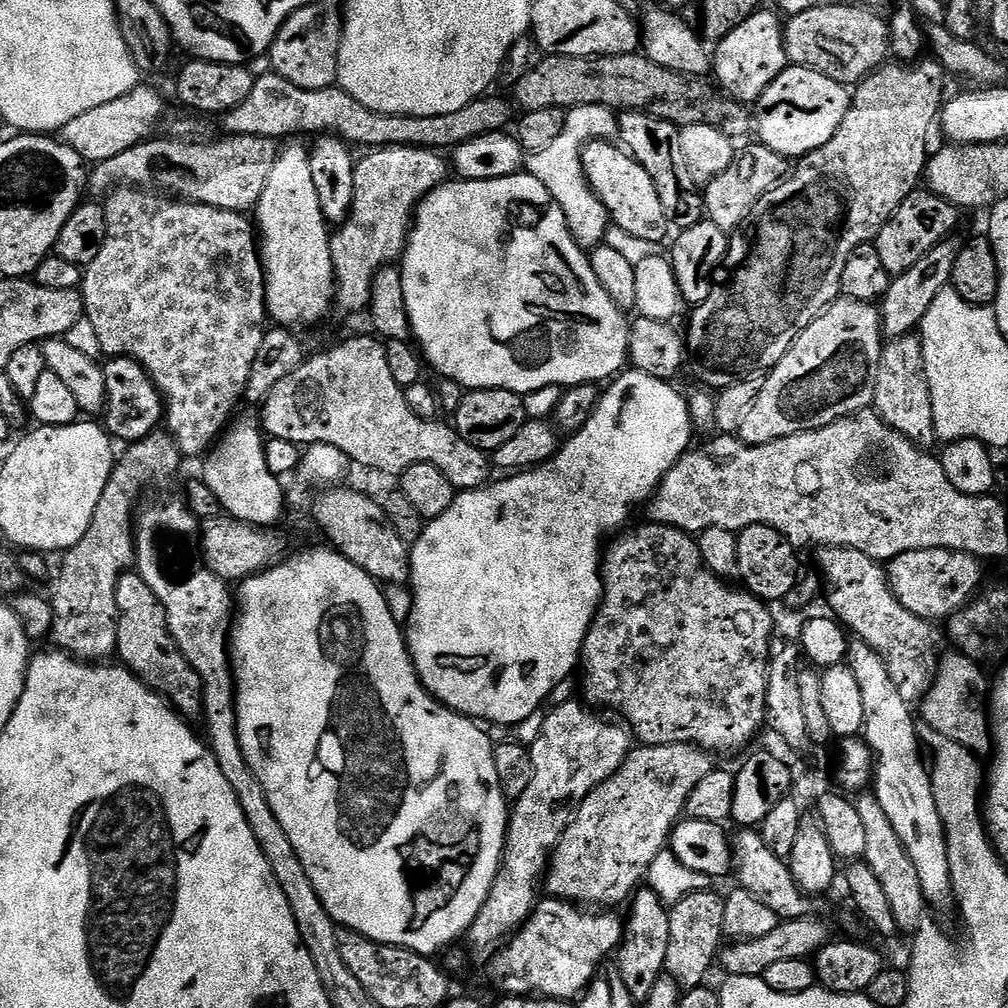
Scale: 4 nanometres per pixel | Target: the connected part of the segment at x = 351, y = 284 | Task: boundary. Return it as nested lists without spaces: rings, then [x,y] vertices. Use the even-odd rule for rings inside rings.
[[[390,146],[377,148],[364,154],[356,160],[354,170],[354,206],[348,216],[348,221],[339,225],[331,233],[332,261],[336,271],[337,309],[344,312],[362,313],[371,302],[371,286],[375,276],[384,268],[395,265],[404,255],[408,246],[408,238],[414,223],[416,210],[421,200],[429,196],[440,184],[445,183],[450,176],[450,164],[444,160],[439,151],[430,148],[411,148],[410,146]]]

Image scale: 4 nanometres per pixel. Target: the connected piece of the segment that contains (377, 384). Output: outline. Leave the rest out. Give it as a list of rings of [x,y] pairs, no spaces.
[[[375,335],[356,336],[321,356],[305,359],[294,374],[289,374],[283,382],[278,382],[274,390],[265,398],[262,405],[262,428],[271,439],[286,438],[301,446],[325,444],[336,446],[352,459],[353,465],[373,468],[376,472],[389,472],[392,478],[399,477],[410,466],[433,464],[450,478],[450,482],[460,492],[472,492],[475,488],[485,487],[489,483],[489,453],[470,446],[470,442],[456,433],[451,423],[440,424],[439,419],[423,420],[418,418],[406,406],[404,389],[394,382],[390,375],[390,366],[386,363],[386,347]]]

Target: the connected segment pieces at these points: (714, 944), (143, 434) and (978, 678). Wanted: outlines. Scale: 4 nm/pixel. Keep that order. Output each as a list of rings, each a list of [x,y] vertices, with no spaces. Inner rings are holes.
[[[716,890],[695,892],[682,898],[669,911],[670,946],[666,946],[664,970],[667,979],[673,980],[682,990],[698,988],[705,983],[712,963],[717,963],[725,943],[724,896]]]
[[[113,357],[103,365],[103,369],[107,398],[102,424],[110,436],[117,441],[122,440],[124,444],[129,444],[144,440],[155,433],[159,429],[158,424],[163,423],[166,404],[144,367],[135,359]]]
[[[948,650],[941,655],[940,663],[936,669],[936,680],[932,683],[932,689],[927,692],[927,694],[924,696],[924,699],[920,701],[918,705],[918,712],[919,715],[922,717],[923,723],[929,724],[930,727],[932,727],[934,730],[938,730],[938,734],[942,734],[942,738],[950,738],[950,742],[956,742],[961,745],[963,748],[968,748],[969,751],[971,751],[973,754],[981,754],[980,752],[984,752],[993,747],[994,740],[993,737],[990,735],[990,712],[988,709],[988,712],[986,709],[984,709],[984,700],[986,704],[986,697],[989,695],[990,692],[990,680],[987,680],[986,677],[984,677],[984,672],[979,663],[975,660],[971,660],[969,656],[963,656],[962,653],[955,651],[955,650]]]

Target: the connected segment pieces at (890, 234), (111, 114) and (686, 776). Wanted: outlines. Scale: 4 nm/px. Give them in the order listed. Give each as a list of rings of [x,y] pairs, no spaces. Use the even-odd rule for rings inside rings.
[[[930,191],[911,192],[906,202],[902,202],[902,206],[898,206],[898,210],[886,222],[886,226],[882,226],[882,230],[874,241],[878,255],[882,257],[888,273],[893,278],[901,276],[906,270],[910,270],[910,266],[914,266],[914,262],[926,258],[930,250],[934,250],[955,233],[952,231],[959,226],[960,216],[962,216],[961,209]]]
[[[137,86],[122,98],[114,98],[114,102],[106,102],[106,106],[94,106],[94,110],[86,110],[86,114],[78,114],[64,128],[59,129],[59,139],[70,146],[85,162],[95,166],[153,139],[156,123],[164,116],[164,100],[152,88]]]
[[[671,744],[670,746],[636,746],[629,752],[627,758],[622,762],[622,766],[610,778],[606,778],[606,782],[599,784],[597,788],[590,793],[579,808],[576,809],[568,828],[562,834],[562,838],[558,842],[558,846],[552,852],[552,858],[548,862],[548,871],[546,873],[546,892],[549,897],[557,900],[564,900],[570,904],[577,906],[616,906],[612,904],[620,904],[629,899],[641,887],[642,881],[648,875],[648,868],[654,862],[654,858],[658,858],[660,852],[665,851],[666,845],[669,843],[673,828],[676,827],[678,821],[685,815],[687,800],[693,794],[698,786],[708,774],[714,769],[712,763],[713,757],[705,752],[703,748],[695,748],[692,744]]]

